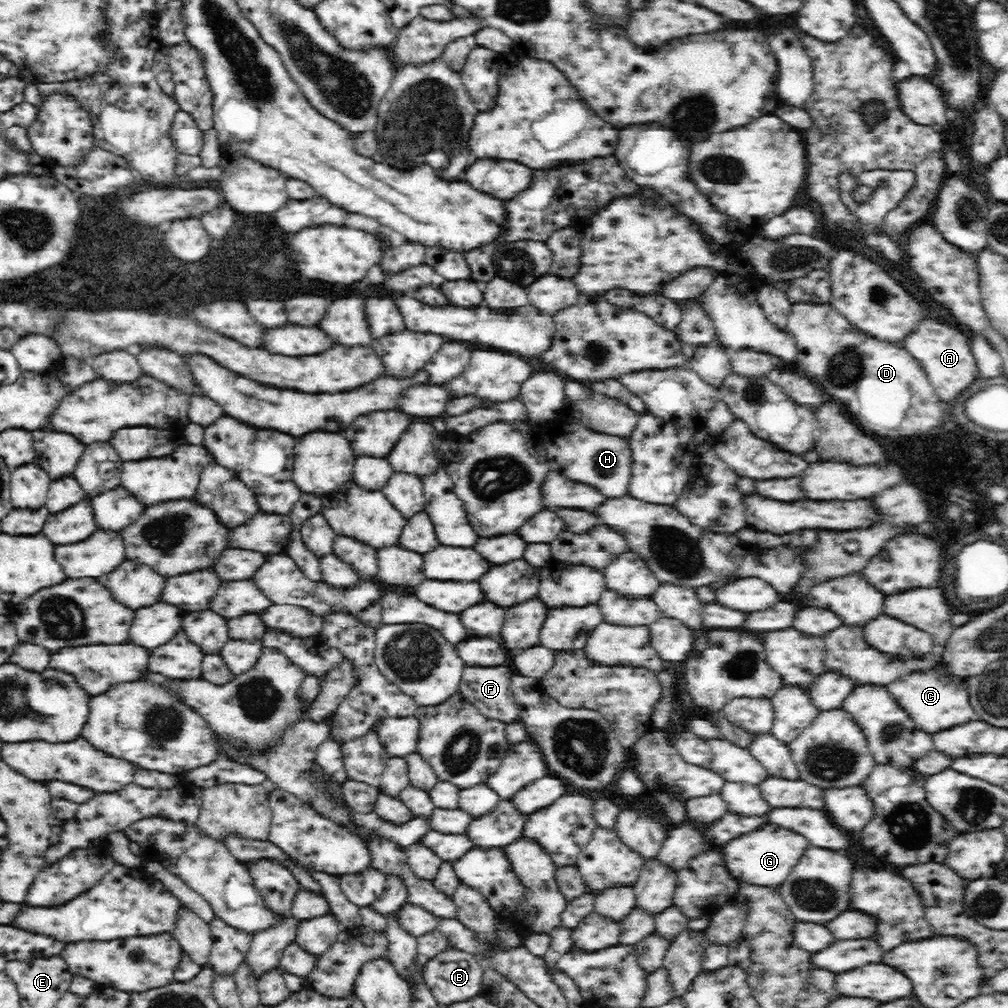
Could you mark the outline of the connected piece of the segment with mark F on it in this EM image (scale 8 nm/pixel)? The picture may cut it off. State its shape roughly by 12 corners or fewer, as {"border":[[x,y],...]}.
{"border":[[467,665],[459,692],[484,717],[520,718],[511,671]]}

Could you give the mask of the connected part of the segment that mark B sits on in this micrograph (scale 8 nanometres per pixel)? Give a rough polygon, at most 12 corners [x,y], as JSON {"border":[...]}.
{"border":[[448,949],[427,960],[420,979],[440,1004],[478,996],[485,965]]}

